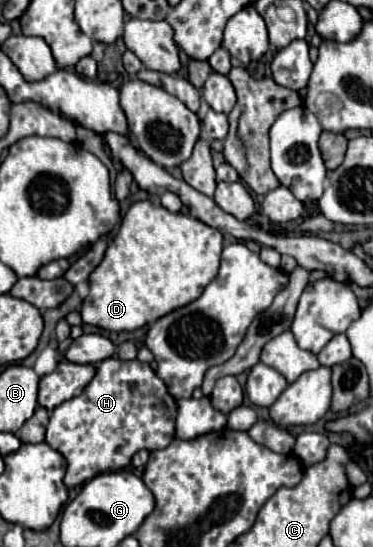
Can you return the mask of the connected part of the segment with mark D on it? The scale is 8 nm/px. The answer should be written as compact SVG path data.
M148 200L132 204L122 220L116 238L110 242L104 260L90 276L90 294L82 306L82 320L102 330L132 332L150 322L156 322L180 306L188 306L188 302L194 302L204 292L208 282L216 278L222 248L222 232L206 226L196 218L180 212L168 212L166 208L154 206Z

